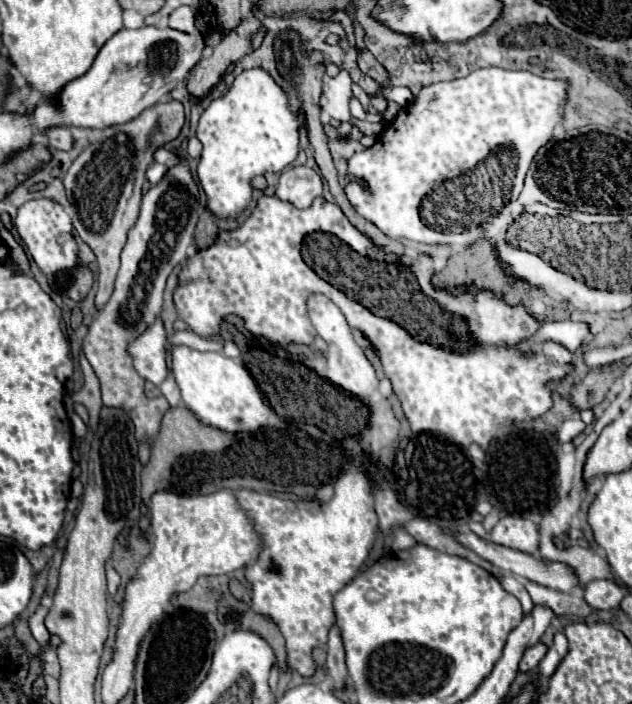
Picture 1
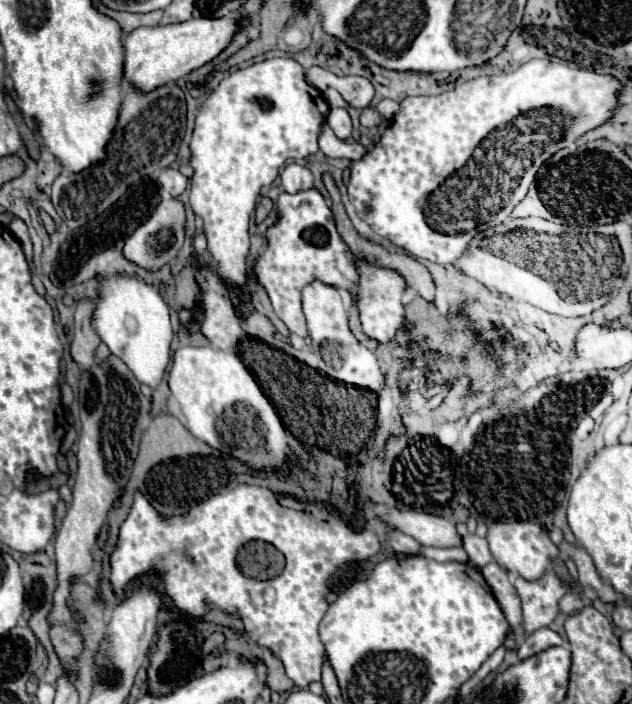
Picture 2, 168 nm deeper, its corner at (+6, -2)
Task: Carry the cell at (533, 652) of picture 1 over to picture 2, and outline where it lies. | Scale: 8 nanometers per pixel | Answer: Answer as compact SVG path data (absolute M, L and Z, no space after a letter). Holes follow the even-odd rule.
M543 627L543 629L533 631L525 639L525 643L517 649L517 655L519 655L519 659L527 659L527 657L533 657L535 653L539 653L543 649L549 649L553 645L563 645L563 643L565 643L565 639L557 631L553 631L549 627Z

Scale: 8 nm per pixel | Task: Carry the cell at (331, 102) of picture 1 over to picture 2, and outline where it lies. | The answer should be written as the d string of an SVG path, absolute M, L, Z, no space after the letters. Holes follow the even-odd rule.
M331 111L329 117L327 117L327 123L329 127L335 131L335 135L339 139L349 139L351 137L351 131L353 131L353 125L351 125L351 117L347 111Z

